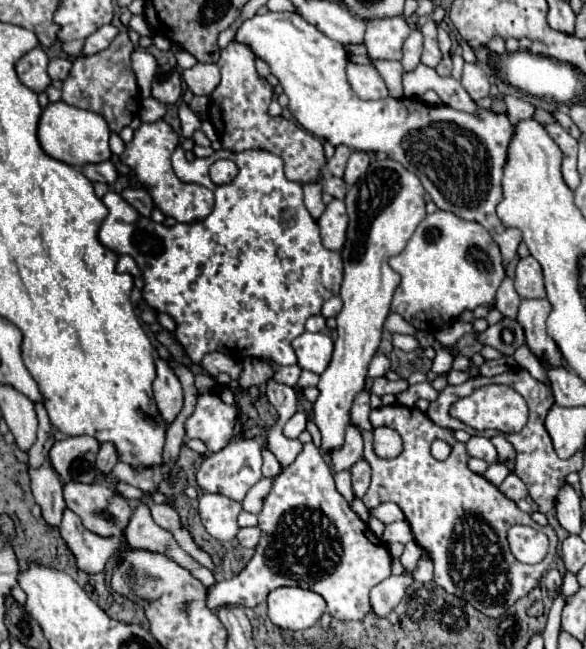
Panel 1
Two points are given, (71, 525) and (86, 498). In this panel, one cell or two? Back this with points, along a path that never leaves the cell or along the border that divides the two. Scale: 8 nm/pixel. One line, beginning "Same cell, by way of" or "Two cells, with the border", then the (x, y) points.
Two cells, with the border (67, 508), (71, 509), (81, 519)

